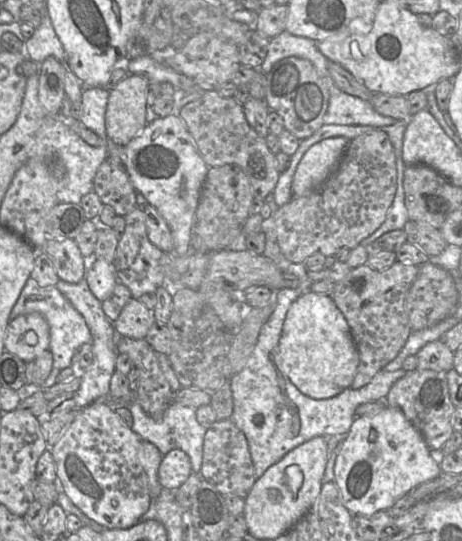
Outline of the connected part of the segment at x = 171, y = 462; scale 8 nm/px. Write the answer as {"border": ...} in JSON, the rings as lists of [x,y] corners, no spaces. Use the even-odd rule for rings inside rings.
{"border":[[[181,449],[163,455],[158,475],[163,488],[177,490],[192,473],[190,457]]]}

